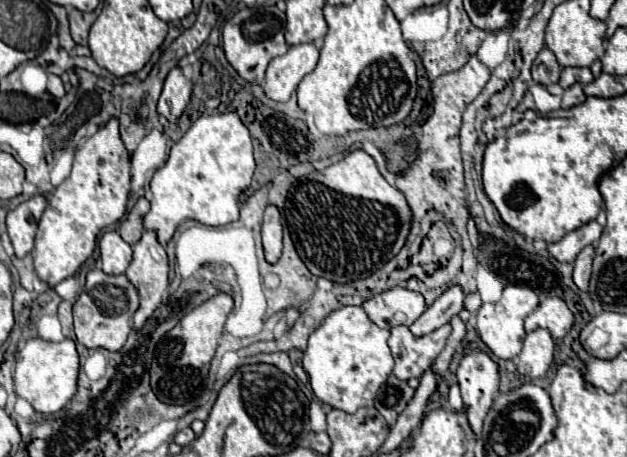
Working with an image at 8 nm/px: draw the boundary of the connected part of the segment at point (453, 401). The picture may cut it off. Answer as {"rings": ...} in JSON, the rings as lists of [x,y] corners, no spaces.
{"rings":[[[455,384],[455,386],[451,386],[451,390],[449,390],[447,406],[449,406],[449,410],[453,410],[453,412],[459,412],[459,410],[461,410],[461,406],[463,406],[461,392],[459,392],[459,386],[457,386],[457,384]]]}

